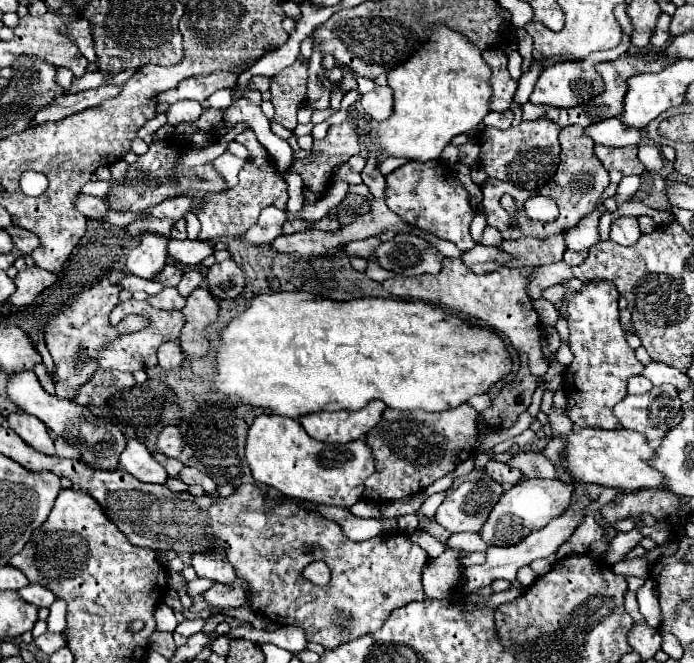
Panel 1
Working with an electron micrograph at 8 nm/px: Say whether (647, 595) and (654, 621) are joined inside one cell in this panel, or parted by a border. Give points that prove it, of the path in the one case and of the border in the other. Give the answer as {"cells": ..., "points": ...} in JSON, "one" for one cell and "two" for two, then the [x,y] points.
{"cells":"one","points":[[649,608]]}

